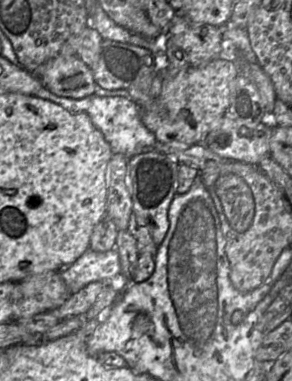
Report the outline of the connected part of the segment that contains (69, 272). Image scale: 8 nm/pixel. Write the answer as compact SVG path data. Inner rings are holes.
M89 248L60 273L70 294L92 282L116 282L121 273L119 253L116 248L106 252L96 252Z

